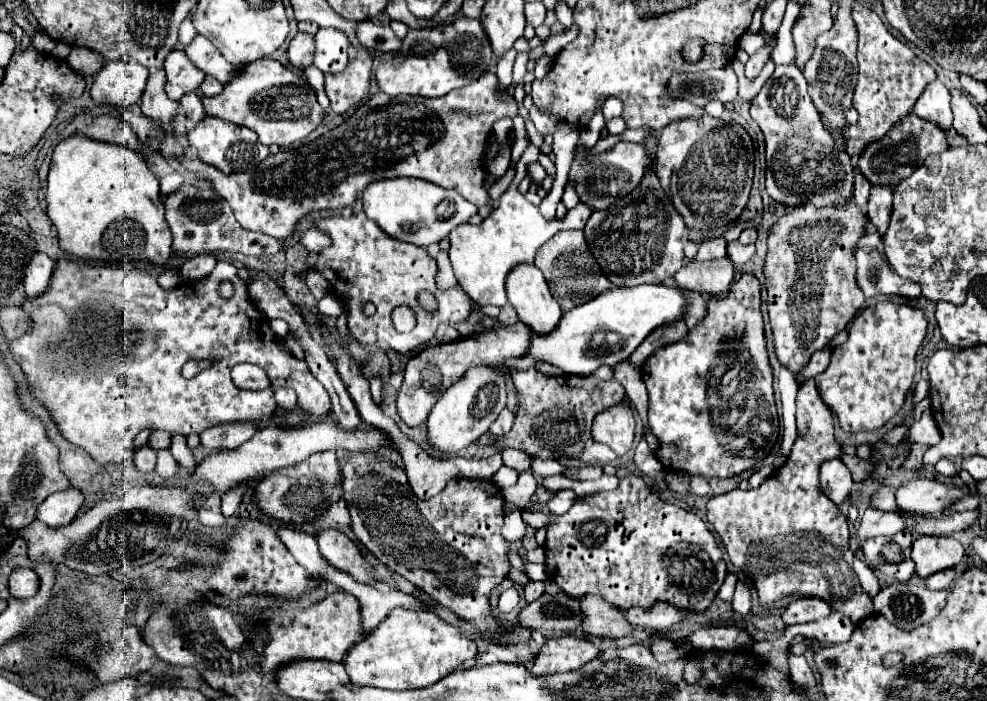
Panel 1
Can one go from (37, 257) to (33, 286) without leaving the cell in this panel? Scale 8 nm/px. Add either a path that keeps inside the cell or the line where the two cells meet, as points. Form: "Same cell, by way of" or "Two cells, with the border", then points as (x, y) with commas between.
Same cell, by way of (36, 271)

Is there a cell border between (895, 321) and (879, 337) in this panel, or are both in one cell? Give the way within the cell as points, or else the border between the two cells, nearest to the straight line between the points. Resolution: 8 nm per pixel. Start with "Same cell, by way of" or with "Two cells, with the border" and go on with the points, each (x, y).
Same cell, by way of (884, 328)

